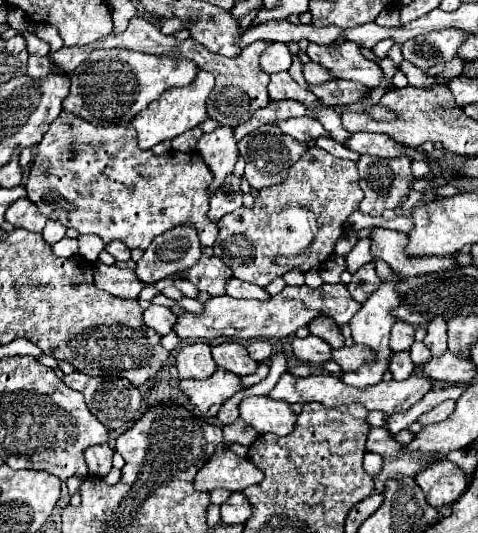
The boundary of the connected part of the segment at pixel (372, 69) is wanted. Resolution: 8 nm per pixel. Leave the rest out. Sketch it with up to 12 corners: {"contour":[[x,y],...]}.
{"contour":[[354,42],[310,44],[306,54],[342,80],[378,88],[380,64]]}

